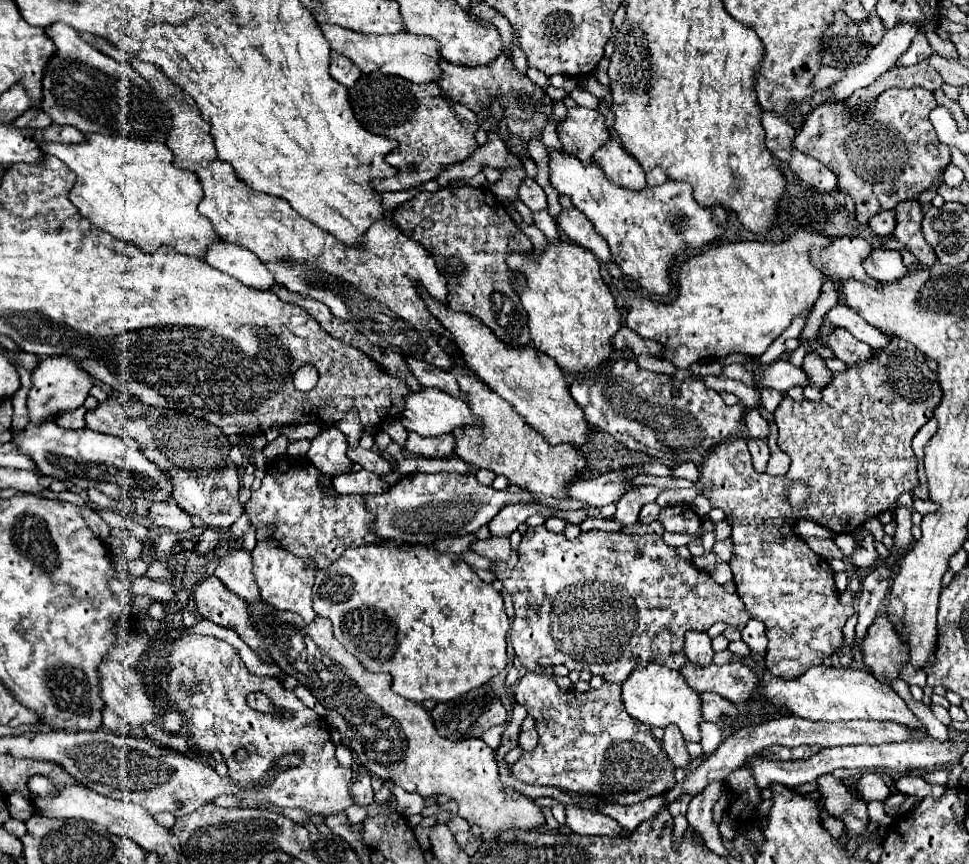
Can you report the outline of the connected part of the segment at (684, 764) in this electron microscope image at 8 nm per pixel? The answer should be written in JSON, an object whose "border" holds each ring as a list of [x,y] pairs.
{"border":[[[668,726],[664,730],[662,746],[664,746],[664,752],[668,754],[668,758],[672,760],[672,764],[676,768],[682,768],[682,770],[690,768],[692,760],[690,760],[690,754],[686,750],[686,742],[684,742],[684,738],[676,726]]]}

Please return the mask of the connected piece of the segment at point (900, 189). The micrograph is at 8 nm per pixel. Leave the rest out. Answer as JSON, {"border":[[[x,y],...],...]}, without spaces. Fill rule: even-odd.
{"border":[[[922,88],[884,90],[876,96],[870,112],[856,116],[846,108],[846,100],[826,102],[808,116],[796,134],[794,146],[836,174],[838,188],[854,198],[856,220],[868,224],[874,214],[890,210],[898,202],[916,200],[920,192],[936,182],[940,170],[950,162],[950,150],[938,140],[928,118],[934,108],[934,94]],[[928,144],[938,148],[938,158],[928,156]]]}

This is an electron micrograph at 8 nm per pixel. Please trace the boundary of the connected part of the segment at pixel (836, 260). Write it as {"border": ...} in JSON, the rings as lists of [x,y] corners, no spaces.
{"border":[[[832,238],[830,246],[822,250],[812,250],[812,262],[818,270],[822,270],[836,286],[838,302],[844,302],[842,294],[842,282],[854,278],[866,286],[880,288],[882,284],[874,278],[870,278],[862,262],[870,256],[872,244],[864,238]]]}

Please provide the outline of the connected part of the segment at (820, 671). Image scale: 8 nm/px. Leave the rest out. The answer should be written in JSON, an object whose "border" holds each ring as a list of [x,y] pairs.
{"border":[[[814,666],[804,676],[794,680],[782,680],[764,670],[764,690],[768,700],[778,708],[780,716],[792,714],[808,720],[820,722],[840,722],[840,720],[892,720],[904,724],[910,730],[926,730],[914,712],[904,704],[904,700],[886,684],[878,682],[870,672],[854,668],[832,668]]]}

